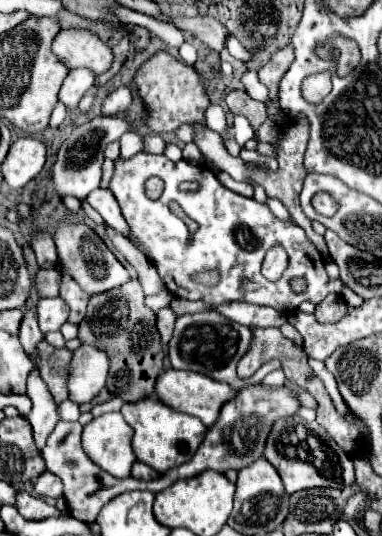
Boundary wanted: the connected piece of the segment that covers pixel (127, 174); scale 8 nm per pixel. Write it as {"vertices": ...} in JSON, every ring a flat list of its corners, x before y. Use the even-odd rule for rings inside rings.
{"vertices":[[140,152,132,158,114,160,114,174,108,190,118,200,134,238,144,248,144,252,150,254,152,264,162,276,166,288,178,298,204,300,210,304,244,300,250,304,272,306,276,310,290,312,296,310,304,300,320,304,328,294,342,292,342,280,328,278,320,252,306,238,306,232,300,226,278,220,266,204,228,190,206,166,192,166,186,160,172,162,166,156],[150,176,160,176,164,180,164,192,158,200,150,200,144,194,144,182],[184,180,196,180,200,190,182,194,178,184],[170,200,176,200,184,212,200,224,198,232,190,234,188,226,168,210],[272,246,282,246,288,252,288,268,278,282,268,282,260,272,262,260],[206,270,218,270,220,274,220,282,212,288,192,280,194,274],[292,276,306,278,308,290,294,294,288,284]]}

